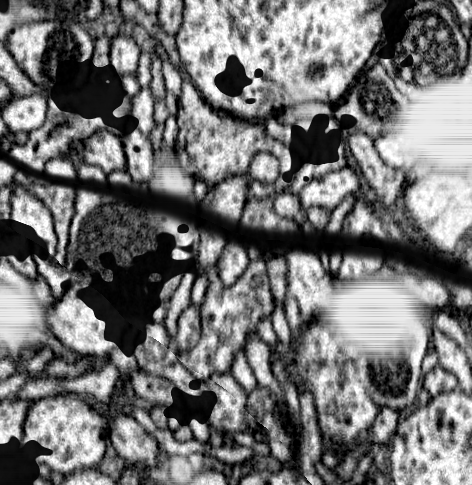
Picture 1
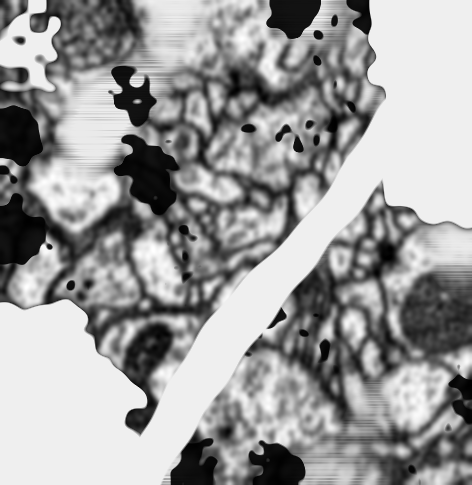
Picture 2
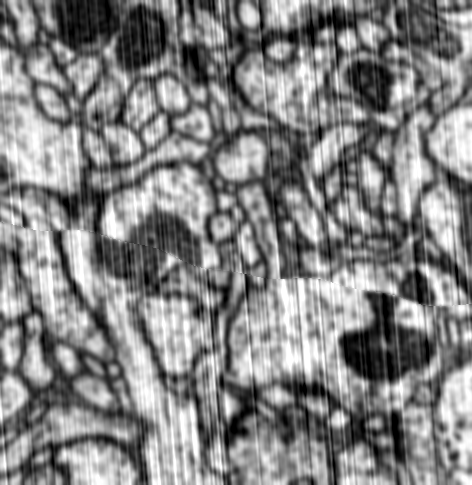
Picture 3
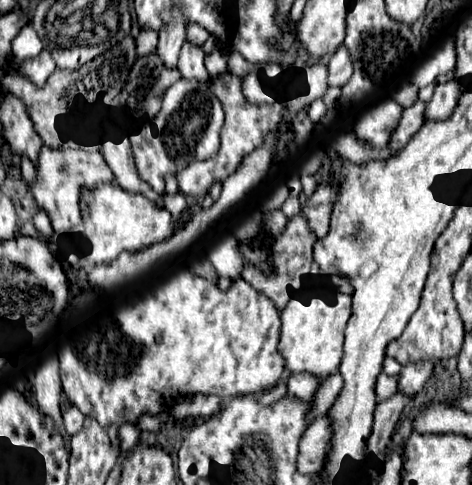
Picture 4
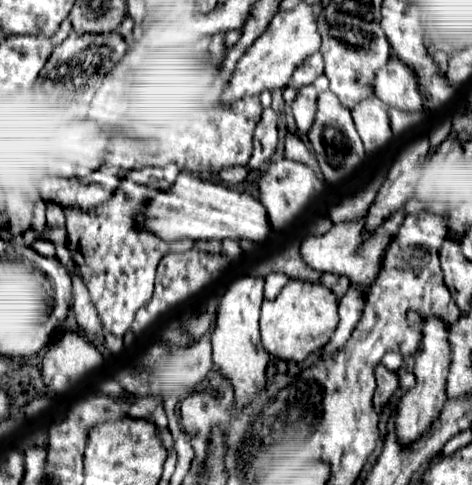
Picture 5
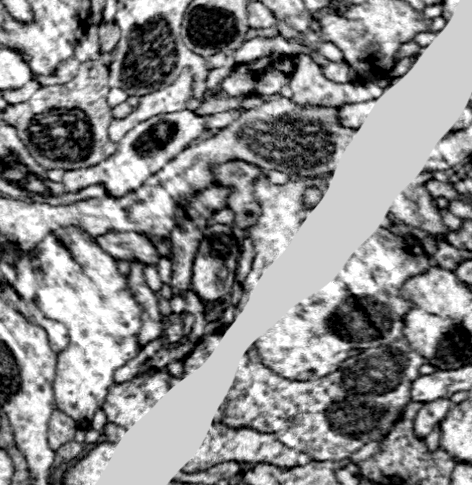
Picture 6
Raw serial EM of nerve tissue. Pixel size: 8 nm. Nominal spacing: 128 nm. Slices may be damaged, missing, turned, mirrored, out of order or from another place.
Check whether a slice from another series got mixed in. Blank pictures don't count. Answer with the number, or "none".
6

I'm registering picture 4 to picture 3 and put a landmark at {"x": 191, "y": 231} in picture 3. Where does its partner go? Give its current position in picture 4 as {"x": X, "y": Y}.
{"x": 332, "y": 221}

